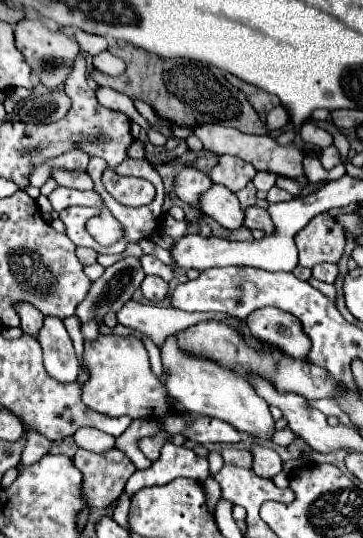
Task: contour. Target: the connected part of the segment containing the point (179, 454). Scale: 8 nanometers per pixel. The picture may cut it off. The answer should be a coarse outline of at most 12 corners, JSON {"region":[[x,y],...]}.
{"region":[[165,444],[151,468],[137,470],[125,492],[161,486],[179,476],[203,482],[207,458]]}

